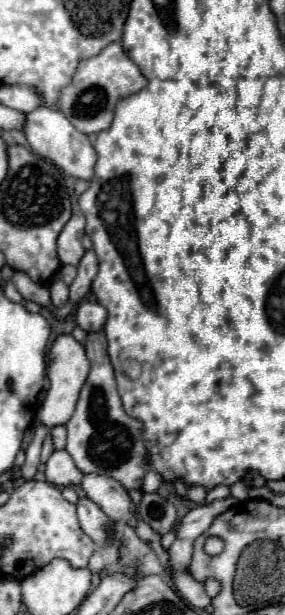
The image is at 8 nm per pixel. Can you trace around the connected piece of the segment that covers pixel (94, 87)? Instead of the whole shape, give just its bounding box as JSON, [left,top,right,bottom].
[60,42,148,134]

